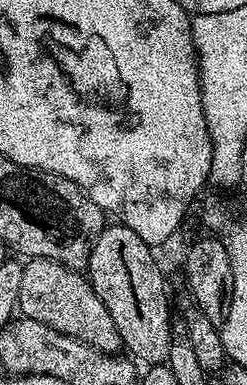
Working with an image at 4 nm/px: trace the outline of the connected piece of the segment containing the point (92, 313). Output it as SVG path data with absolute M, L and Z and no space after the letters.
M43 256L27 259L22 269L24 282L20 282L17 311L25 319L44 322L44 326L52 326L52 330L60 330L60 334L68 334L101 352L118 354L123 351L120 330L116 330L108 306L100 302L96 290L83 273L81 276L73 267Z

